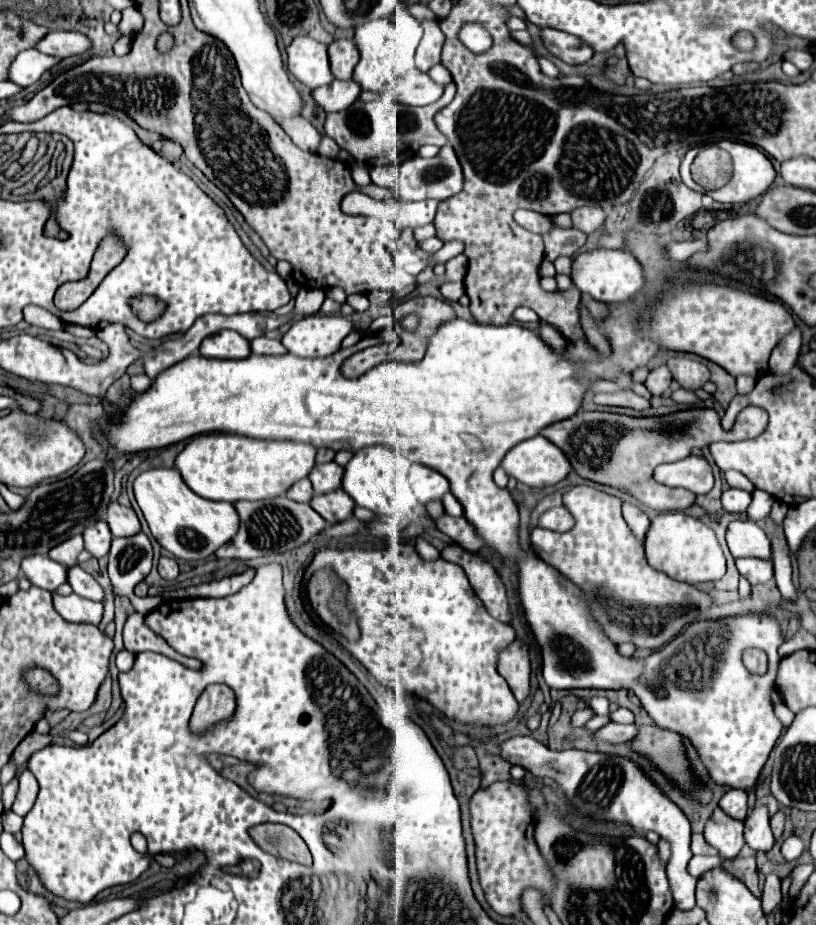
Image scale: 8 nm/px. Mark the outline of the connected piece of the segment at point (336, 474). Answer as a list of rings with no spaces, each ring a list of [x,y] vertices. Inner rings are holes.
[[[335,462],[317,464],[309,474],[309,480],[313,484],[315,494],[327,494],[327,492],[333,492],[335,488],[341,488],[343,472],[345,470]]]

